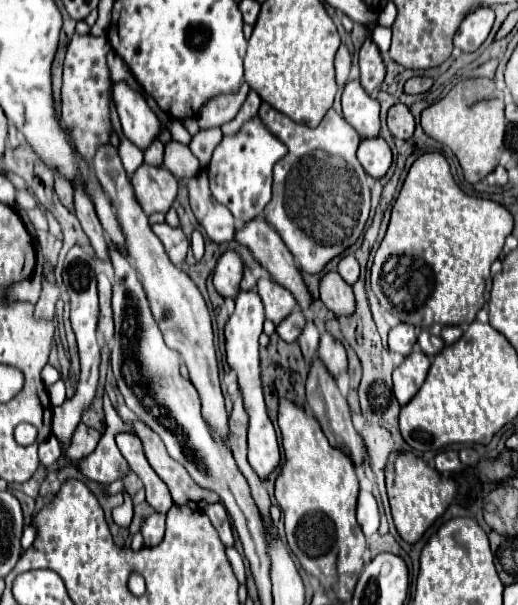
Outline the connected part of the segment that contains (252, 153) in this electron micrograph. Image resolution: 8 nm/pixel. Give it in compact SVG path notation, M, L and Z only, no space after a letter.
M252 119L234 137L224 137L214 149L212 161L208 165L210 191L214 199L226 205L238 223L248 223L258 219L272 197L272 167L286 155L286 145L282 145L262 123Z

